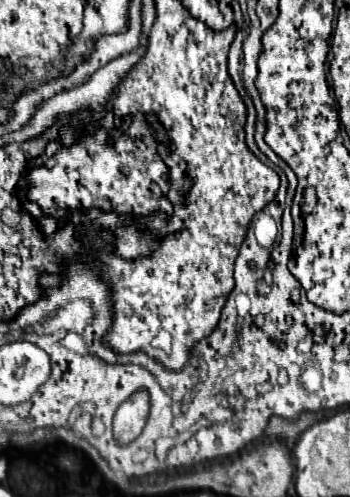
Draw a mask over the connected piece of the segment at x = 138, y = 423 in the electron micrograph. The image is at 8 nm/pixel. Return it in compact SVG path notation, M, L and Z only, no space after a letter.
M140 389L118 407L114 419L114 437L120 443L134 441L146 425L148 413L150 413L150 395L148 391Z

